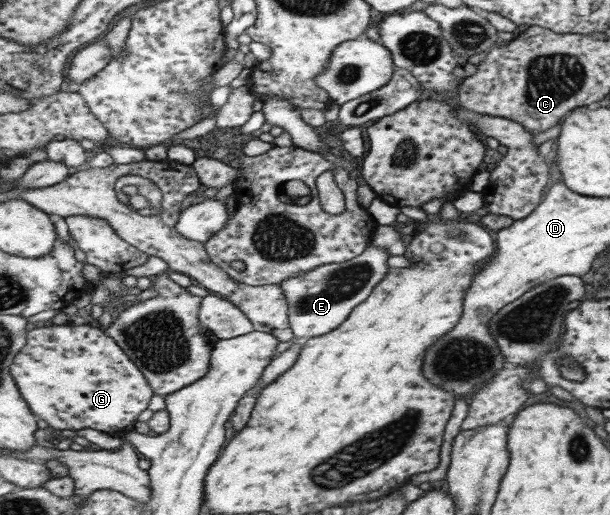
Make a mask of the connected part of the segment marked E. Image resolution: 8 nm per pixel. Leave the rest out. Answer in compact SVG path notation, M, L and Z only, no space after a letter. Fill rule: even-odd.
M370 246L352 260L326 264L280 283L280 287L286 293L286 299L289 300L290 324L295 339L310 340L328 334L336 330L340 324L344 324L354 308L362 304L372 294L372 290L386 278L388 270L391 270L388 267L388 260L388 249Z

